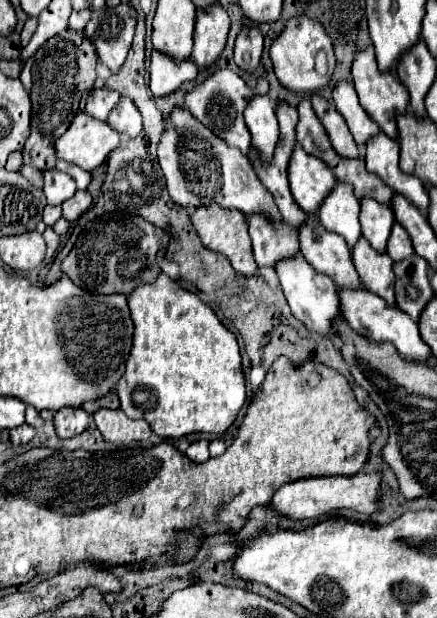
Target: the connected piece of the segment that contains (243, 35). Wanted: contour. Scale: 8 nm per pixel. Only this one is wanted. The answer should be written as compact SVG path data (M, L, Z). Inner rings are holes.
M243 26L235 38L235 64L243 70L255 70L263 52L263 34L259 26Z

